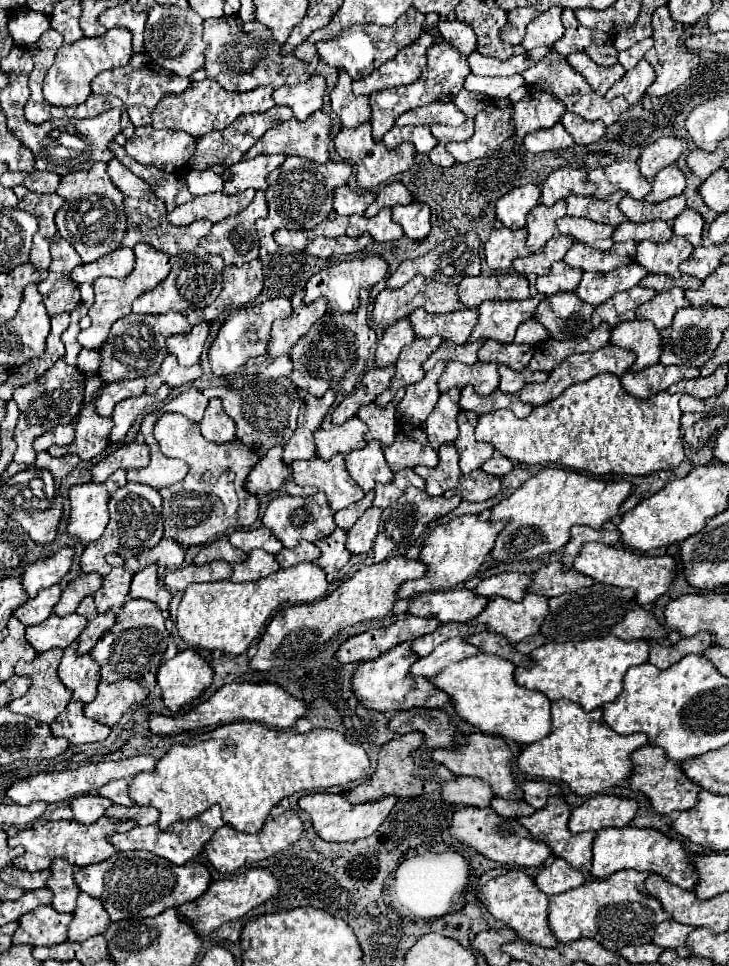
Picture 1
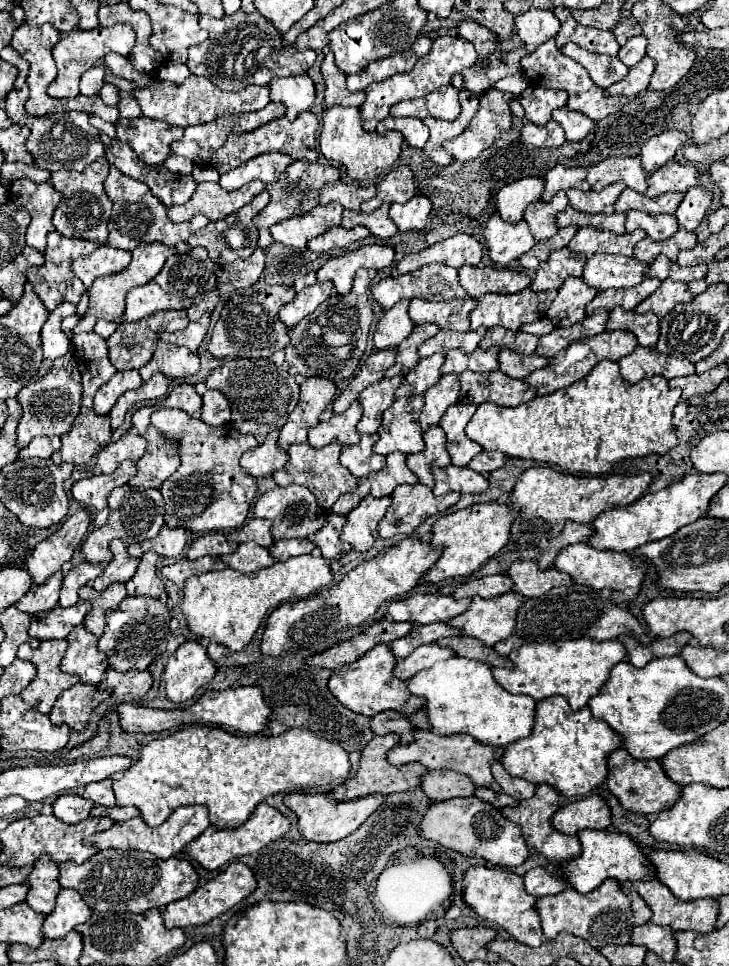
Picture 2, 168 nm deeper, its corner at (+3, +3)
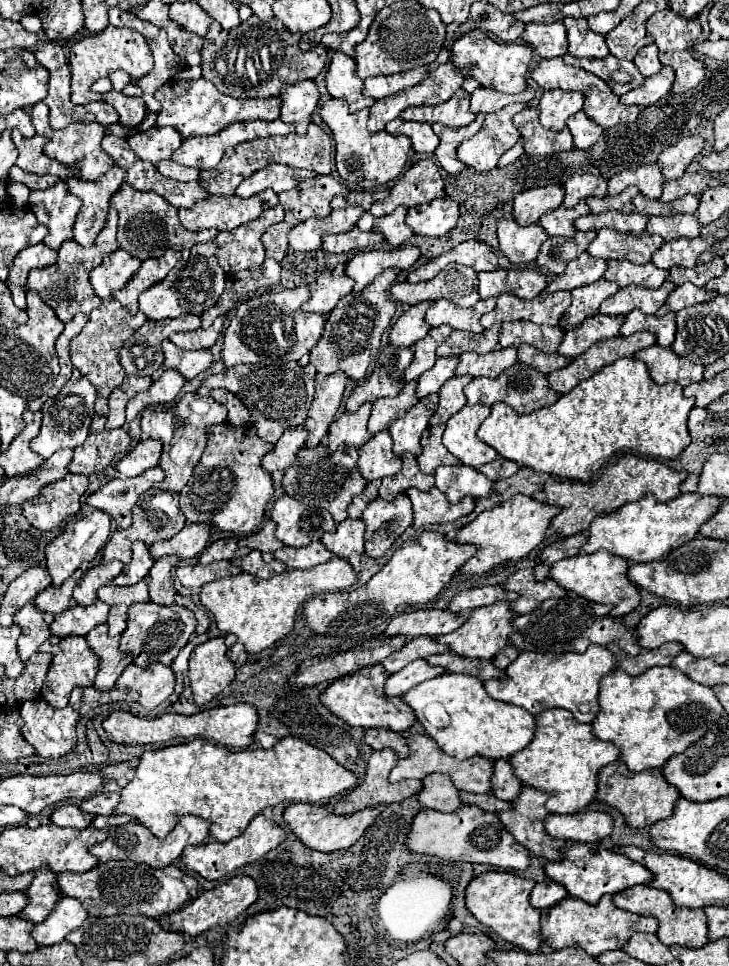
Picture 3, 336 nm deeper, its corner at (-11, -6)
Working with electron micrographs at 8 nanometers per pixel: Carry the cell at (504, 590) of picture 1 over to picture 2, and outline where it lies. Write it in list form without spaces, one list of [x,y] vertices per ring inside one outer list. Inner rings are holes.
[[[496,574],[496,576],[486,576],[486,578],[476,578],[468,580],[462,584],[452,596],[456,600],[466,598],[466,596],[482,596],[482,598],[496,598],[512,590],[512,580],[506,574]]]

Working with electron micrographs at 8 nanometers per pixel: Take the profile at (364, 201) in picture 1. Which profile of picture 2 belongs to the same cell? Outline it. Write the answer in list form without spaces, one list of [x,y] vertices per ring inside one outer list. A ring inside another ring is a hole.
[[[334,182],[326,184],[320,190],[320,204],[330,204],[330,202],[340,202],[342,208],[348,210],[360,210],[360,204],[374,198],[376,188],[374,186],[356,186],[356,184],[344,184],[344,182]]]

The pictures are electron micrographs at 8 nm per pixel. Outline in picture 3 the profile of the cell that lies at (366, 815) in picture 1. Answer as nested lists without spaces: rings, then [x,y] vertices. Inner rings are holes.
[[[298,803],[298,805],[288,805],[284,809],[282,817],[284,817],[286,825],[290,827],[290,831],[296,833],[296,837],[308,849],[314,849],[314,851],[320,851],[320,853],[332,853],[332,851],[348,849],[350,845],[354,845],[360,839],[360,835],[364,833],[364,829],[378,817],[378,813],[380,813],[380,809],[368,807],[368,809],[352,813],[352,815],[336,815],[336,813],[332,813],[332,811],[328,811],[326,807],[320,807],[320,805]]]

